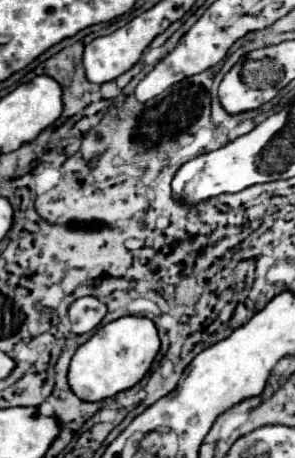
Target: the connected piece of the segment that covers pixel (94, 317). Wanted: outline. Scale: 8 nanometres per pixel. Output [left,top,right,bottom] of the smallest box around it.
[69,296,107,334]

